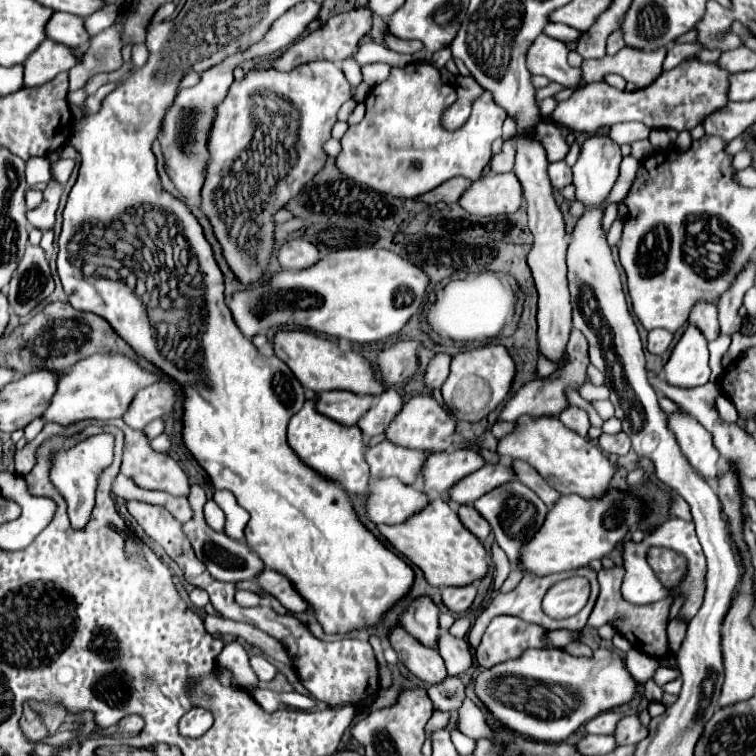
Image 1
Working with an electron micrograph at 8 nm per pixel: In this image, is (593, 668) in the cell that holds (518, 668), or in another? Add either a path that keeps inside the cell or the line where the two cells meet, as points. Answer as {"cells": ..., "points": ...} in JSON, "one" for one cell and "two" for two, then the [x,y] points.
{"cells":"one","points":[[536,672]]}

